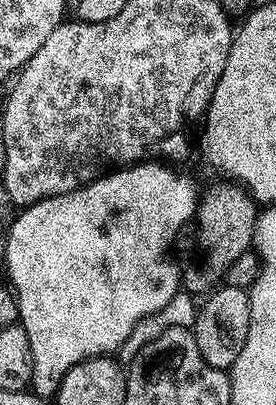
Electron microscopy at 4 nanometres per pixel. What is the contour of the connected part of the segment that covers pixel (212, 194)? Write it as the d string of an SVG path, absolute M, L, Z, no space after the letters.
M229 180L223 181L227 182L209 187L198 201L195 217L197 244L204 257L201 265L194 270L194 276L182 277L181 286L185 292L187 290L200 296L208 293L226 275L233 260L248 253L254 243L258 205L243 186Z

